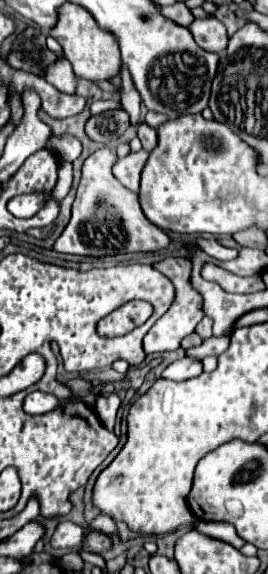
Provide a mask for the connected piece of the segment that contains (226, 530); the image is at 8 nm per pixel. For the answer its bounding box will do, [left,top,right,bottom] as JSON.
[196,521,244,549]

